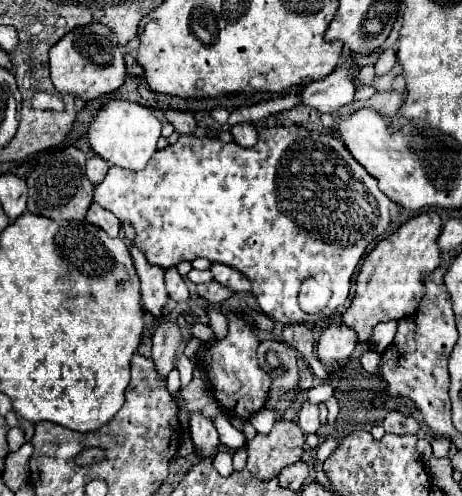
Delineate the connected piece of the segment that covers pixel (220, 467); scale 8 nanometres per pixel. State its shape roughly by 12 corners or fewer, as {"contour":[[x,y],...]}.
{"contour":[[226,450],[214,456],[214,468],[222,476],[230,476],[232,454]]}

